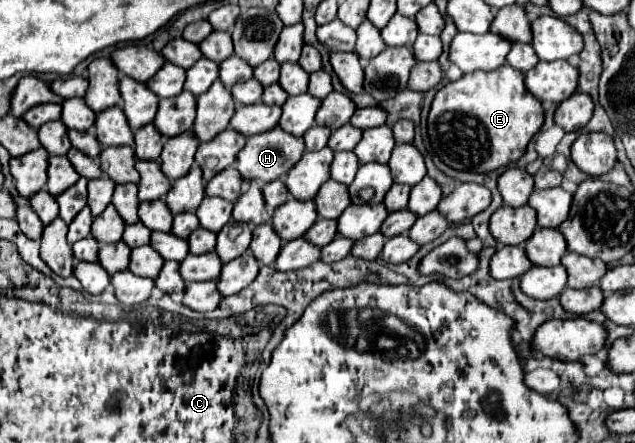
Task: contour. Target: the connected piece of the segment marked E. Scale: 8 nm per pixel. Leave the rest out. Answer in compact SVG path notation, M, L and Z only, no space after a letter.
M507 64L491 72L465 74L457 82L439 88L427 118L427 134L433 152L455 170L481 174L519 160L541 126L541 102L527 92L523 74L515 68L507 68Z

